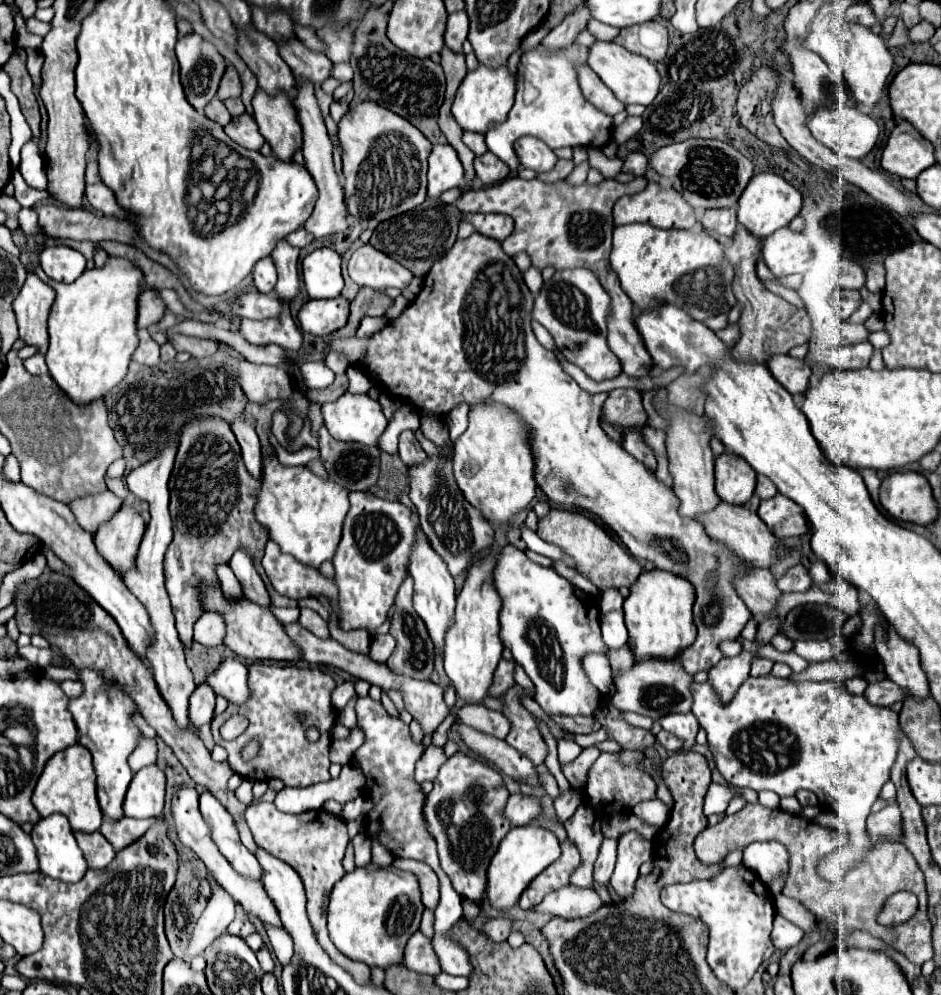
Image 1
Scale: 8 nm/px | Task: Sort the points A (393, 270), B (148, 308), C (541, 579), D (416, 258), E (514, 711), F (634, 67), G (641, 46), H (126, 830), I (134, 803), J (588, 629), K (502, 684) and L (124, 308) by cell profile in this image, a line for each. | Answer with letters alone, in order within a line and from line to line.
A
B
C J
D
E
F
G
H
I
K
L

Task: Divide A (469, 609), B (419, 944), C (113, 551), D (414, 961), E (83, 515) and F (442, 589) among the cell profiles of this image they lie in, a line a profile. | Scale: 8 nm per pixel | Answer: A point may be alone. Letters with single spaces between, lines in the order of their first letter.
A
B D
C
E
F

